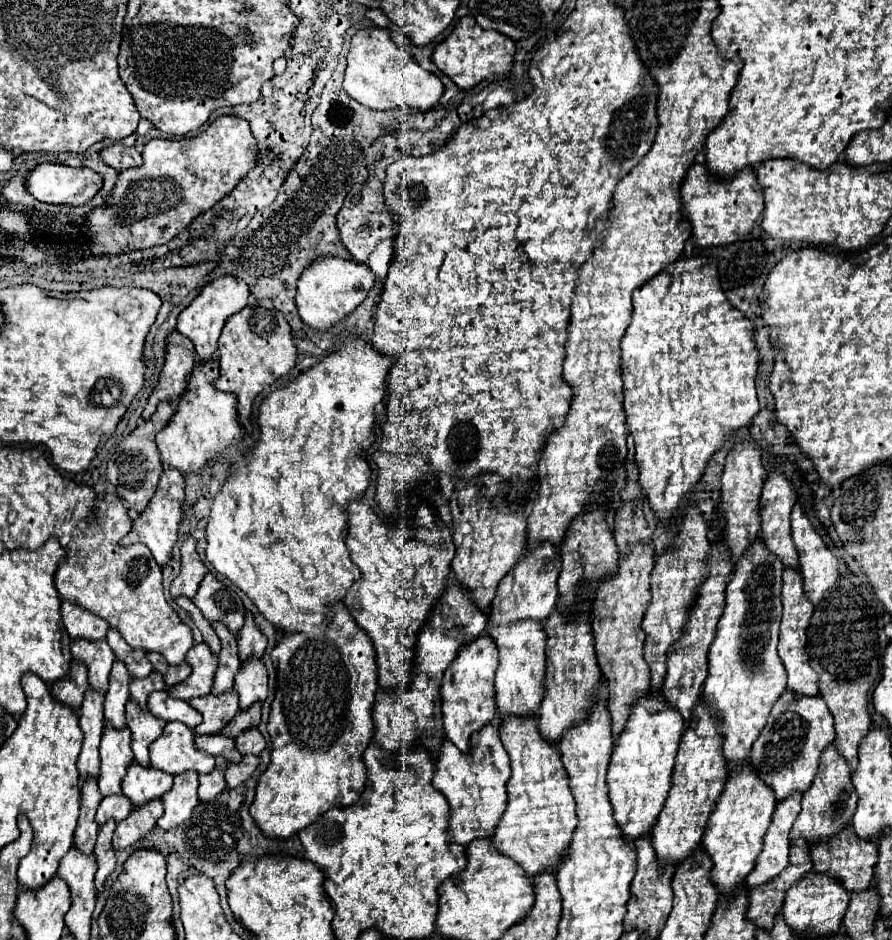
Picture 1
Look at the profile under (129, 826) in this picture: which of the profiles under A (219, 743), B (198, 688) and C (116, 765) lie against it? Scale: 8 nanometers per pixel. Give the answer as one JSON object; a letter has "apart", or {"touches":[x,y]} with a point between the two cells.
{"A":"apart","B":"apart","C":"apart"}

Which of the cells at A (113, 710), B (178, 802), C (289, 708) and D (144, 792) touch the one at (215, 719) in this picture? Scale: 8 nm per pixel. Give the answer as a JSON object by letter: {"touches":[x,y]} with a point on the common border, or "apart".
{"A":"apart","B":"apart","C":"apart","D":"apart"}

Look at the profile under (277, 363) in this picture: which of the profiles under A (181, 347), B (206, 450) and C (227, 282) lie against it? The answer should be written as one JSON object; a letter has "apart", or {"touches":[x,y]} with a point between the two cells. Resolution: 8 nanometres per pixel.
{"A":"apart","B":{"touches":[228,392]},"C":{"touches":[226,321]}}

